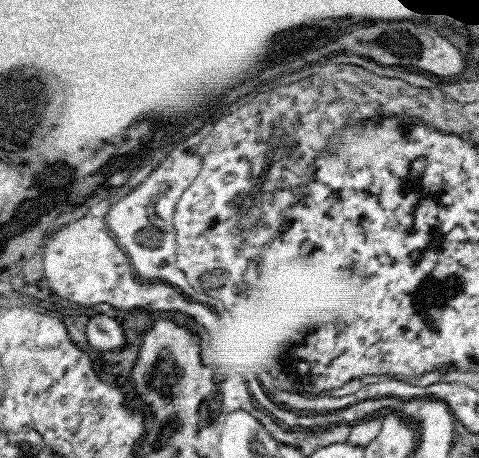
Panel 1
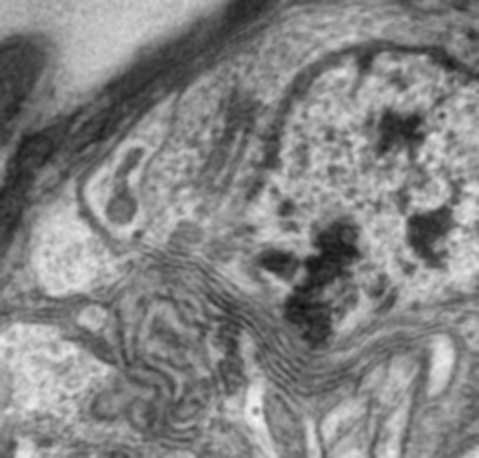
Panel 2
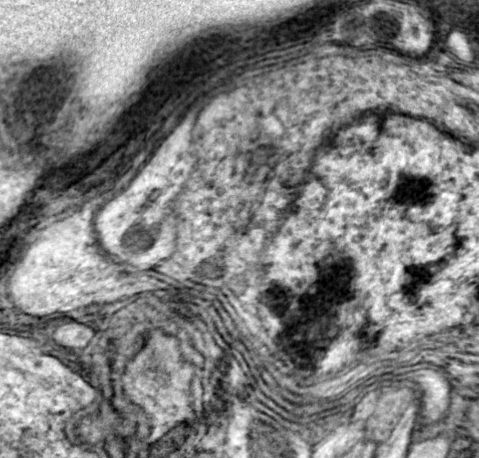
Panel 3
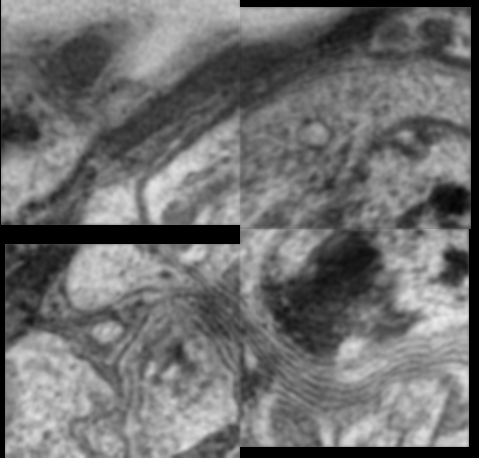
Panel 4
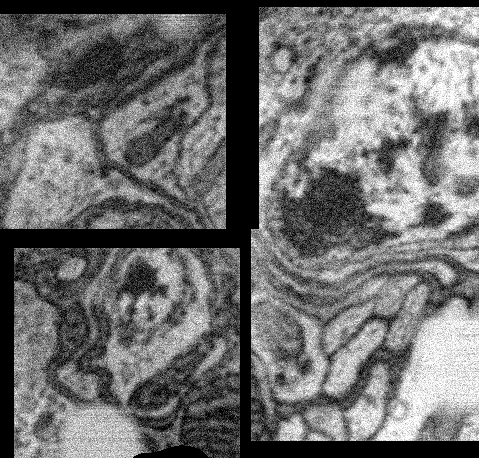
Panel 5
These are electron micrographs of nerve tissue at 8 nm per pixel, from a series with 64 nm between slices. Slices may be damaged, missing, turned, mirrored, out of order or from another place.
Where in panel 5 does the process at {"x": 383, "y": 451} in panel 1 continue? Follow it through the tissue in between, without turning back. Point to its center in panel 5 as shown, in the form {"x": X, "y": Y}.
{"x": 390, "y": 301}

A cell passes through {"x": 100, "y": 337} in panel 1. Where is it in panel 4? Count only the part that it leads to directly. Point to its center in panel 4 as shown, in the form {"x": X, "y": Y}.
{"x": 105, "y": 332}

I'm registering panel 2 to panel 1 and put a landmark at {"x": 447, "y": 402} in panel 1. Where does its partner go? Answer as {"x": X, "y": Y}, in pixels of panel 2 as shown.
{"x": 451, "y": 338}

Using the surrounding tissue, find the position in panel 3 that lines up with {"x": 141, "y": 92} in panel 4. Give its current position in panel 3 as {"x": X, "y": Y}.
{"x": 106, "y": 107}

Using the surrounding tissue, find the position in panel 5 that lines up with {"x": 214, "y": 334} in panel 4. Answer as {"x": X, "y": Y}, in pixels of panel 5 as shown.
{"x": 190, "y": 255}

